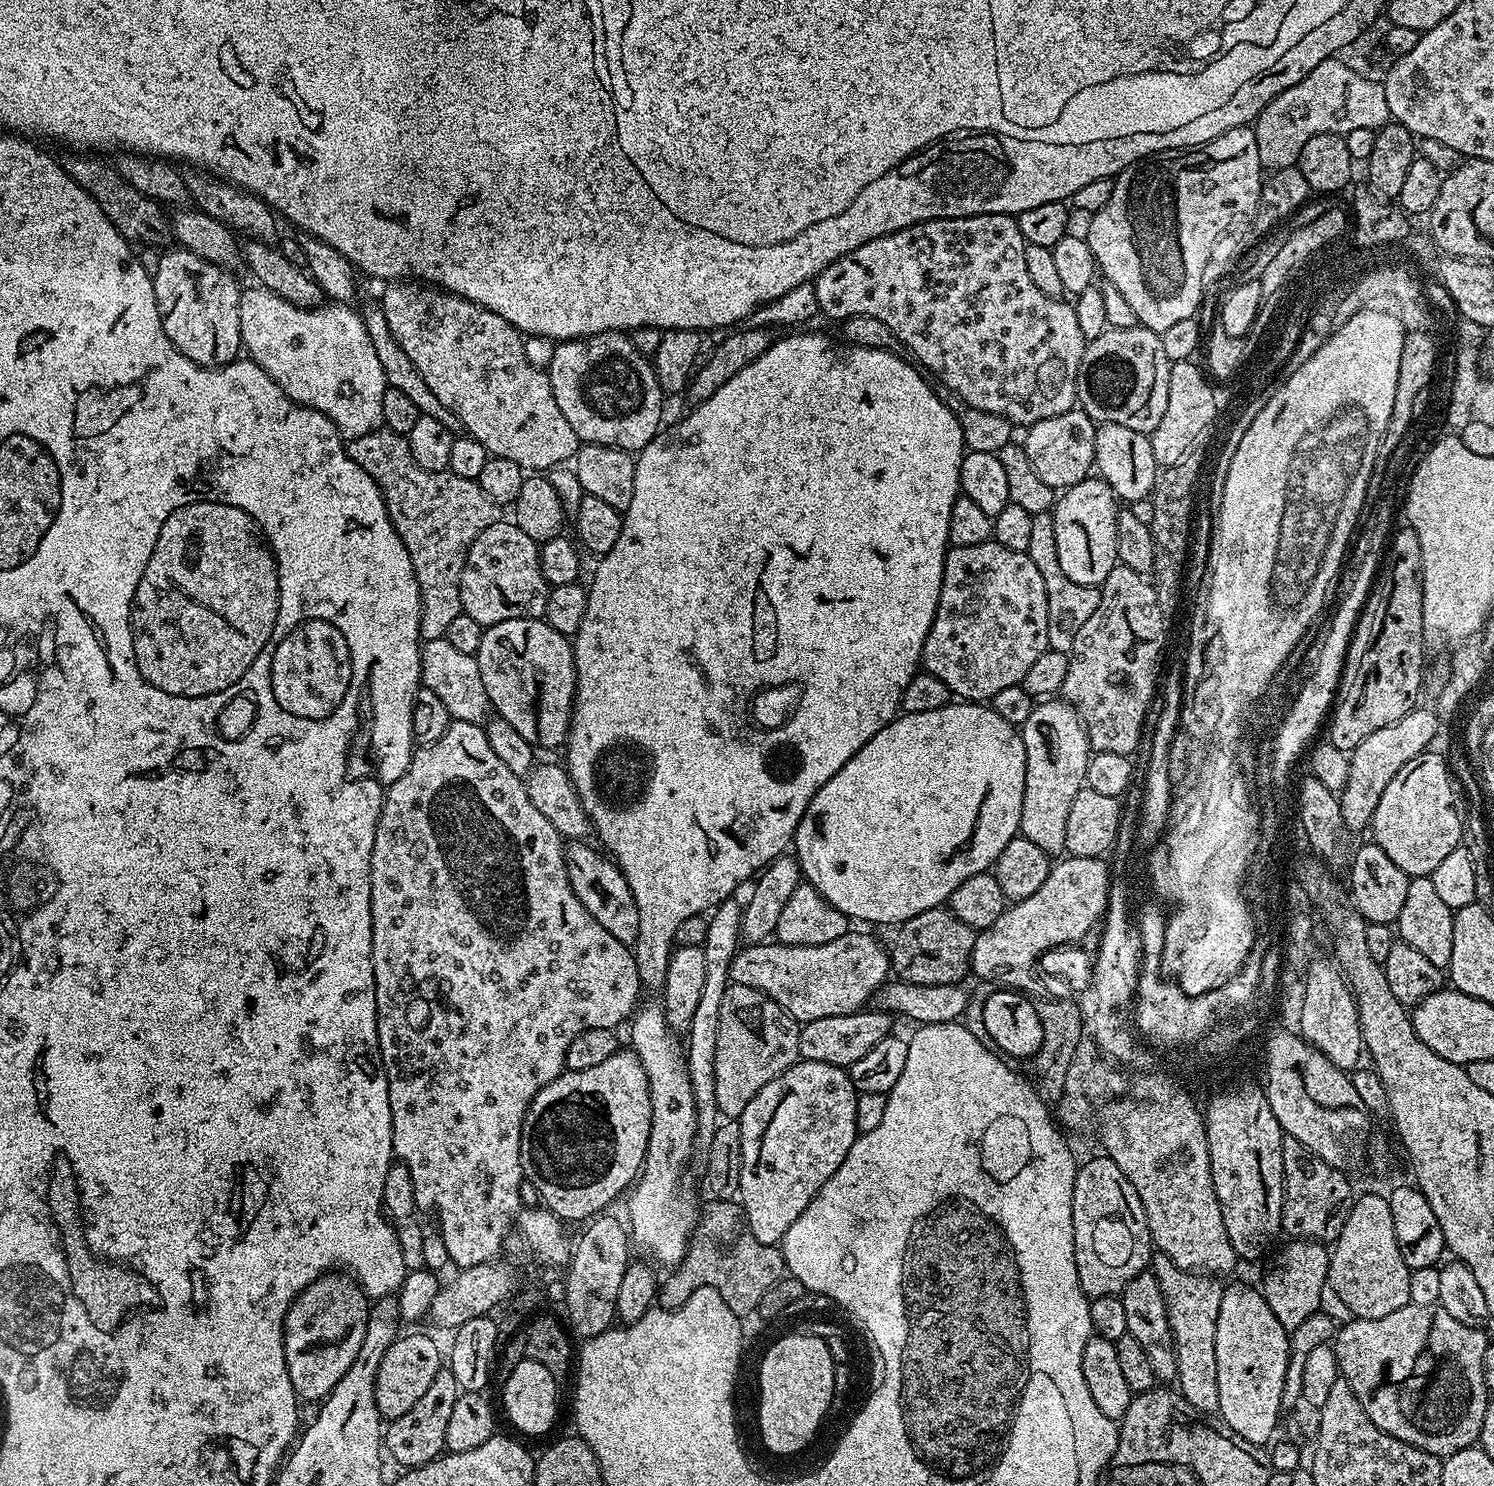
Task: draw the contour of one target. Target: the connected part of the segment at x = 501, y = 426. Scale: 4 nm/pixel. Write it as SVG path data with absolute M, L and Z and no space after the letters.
M392 282L385 288L388 289L384 292L382 307L385 312L386 323L390 326L390 334L397 340L398 346L402 346L402 350L406 350L406 358L410 358L410 362L414 362L414 366L418 366L418 374L422 374L426 386L430 386L430 390L434 390L438 402L442 402L442 406L446 406L446 410L458 414L467 435L473 436L478 442L482 442L482 446L486 446L491 455L510 458L510 462L518 462L520 468L532 474L547 473L551 468L567 465L575 457L576 449L580 447L582 441L574 434L570 422L566 422L566 414L562 414L562 410L558 410L558 402L554 402L554 390L550 386L547 371L538 366L532 366L529 359L526 358L522 333L513 324L506 322L506 318L470 302L465 296L446 292L443 288L429 286L424 282Z

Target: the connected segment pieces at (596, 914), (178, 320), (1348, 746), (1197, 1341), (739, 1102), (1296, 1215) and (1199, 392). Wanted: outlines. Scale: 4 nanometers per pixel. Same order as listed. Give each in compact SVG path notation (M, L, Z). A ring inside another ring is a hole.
M572 842L564 849L564 861L570 878L572 893L590 910L594 922L606 930L606 934L614 934L618 942L629 946L635 945L638 938L638 902L634 902L634 894L630 890L630 882L622 874L611 856L605 854L599 847L591 848L588 842Z
M176 246L168 251L157 262L152 276L151 291L158 302L162 330L166 338L174 342L176 351L186 354L190 362L204 368L221 368L242 352L238 322L241 285L236 285L232 277L235 275L229 269L206 262L206 258L200 258L186 248Z
M1403 526L1391 533L1390 539L1387 541L1383 551L1379 568L1376 571L1375 580L1372 588L1369 590L1368 600L1364 604L1364 608L1360 611L1359 620L1356 623L1355 632L1348 644L1347 656L1344 660L1343 676L1340 678L1338 699L1334 704L1334 711L1330 716L1330 723L1327 725L1327 739L1334 746L1338 746L1338 750L1349 754L1354 751L1360 743L1366 738L1370 738L1370 734L1374 734L1374 730L1382 730L1382 726L1390 726L1390 722L1398 722L1398 718L1402 718L1413 708L1417 707L1420 696L1420 683L1426 680L1426 670L1424 674L1424 648L1426 649L1426 637L1424 634L1424 619L1422 618L1422 578L1420 577L1420 567L1422 566L1422 546L1418 542L1418 534L1414 534L1414 530L1410 526Z
M1153 1255L1150 1271L1156 1276L1165 1300L1165 1312L1172 1331L1173 1350L1176 1351L1177 1372L1175 1387L1182 1398L1194 1406L1201 1414L1219 1413L1218 1406L1218 1354L1216 1335L1218 1334L1218 1306L1222 1284L1219 1279L1208 1274L1197 1274L1191 1270L1178 1268L1169 1256Z
M729 983L722 997L721 1014L719 1015L718 1042L714 1053L714 1091L717 1098L717 1110L724 1118L738 1118L742 1110L774 1078L778 1078L787 1068L800 1059L798 1038L801 1025L792 1019L792 1015L782 1010L766 994L750 986Z
M1285 1136L1282 1142L1284 1163L1284 1205L1282 1206L1281 1229L1297 1240L1335 1242L1346 1226L1346 1218L1352 1209L1354 1191L1345 1173L1322 1162L1298 1138Z
M1178 360L1171 365L1166 410L1163 411L1157 428L1150 435L1157 465L1181 463L1185 449L1189 449L1197 432L1200 432L1200 428L1203 428L1212 416L1212 397L1207 390L1210 380L1205 369L1201 365L1200 368L1192 360Z

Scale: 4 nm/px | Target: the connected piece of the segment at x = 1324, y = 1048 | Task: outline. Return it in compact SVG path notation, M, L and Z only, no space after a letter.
M1331 959L1309 962L1309 977L1306 978L1306 996L1298 1019L1298 1031L1308 1043L1315 1046L1334 1066L1352 1070L1361 1063L1360 1055L1365 1055L1364 1039L1358 1022L1356 997L1353 996L1343 972Z

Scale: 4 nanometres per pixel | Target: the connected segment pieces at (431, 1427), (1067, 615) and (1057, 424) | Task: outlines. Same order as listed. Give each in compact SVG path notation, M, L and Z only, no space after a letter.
M448 1366L441 1367L438 1374L434 1374L434 1382L426 1389L426 1394L402 1414L402 1418L391 1421L382 1436L382 1444L401 1465L401 1469L420 1468L429 1464L445 1451L446 1425L450 1422L450 1414L454 1410L454 1402L458 1402L461 1389L455 1381L454 1374Z
M1043 512L1033 516L1032 521L1034 526L1030 533L1030 546L1027 554L1030 562L1034 562L1034 566L1038 566L1038 571L1042 574L1042 582L1046 582L1046 638L1048 646L1054 652L1071 653L1074 638L1078 638L1078 630L1082 630L1082 625L1089 620L1090 614L1094 614L1094 610L1098 610L1100 589L1090 584L1070 582L1070 578L1066 578L1062 565L1058 563L1058 542L1054 539L1052 512Z
M1081 410L1058 414L1058 418L1042 418L1042 422L1031 425L1022 437L1022 443L1038 478L1053 490L1063 490L1089 479L1096 462L1094 438L1097 427L1098 424Z

